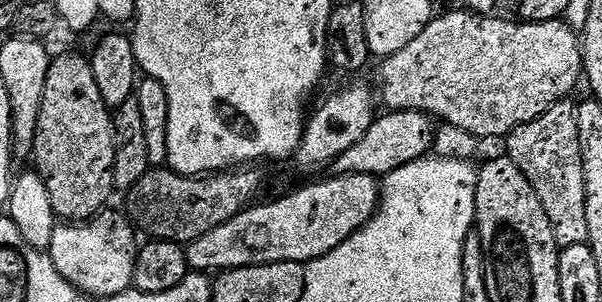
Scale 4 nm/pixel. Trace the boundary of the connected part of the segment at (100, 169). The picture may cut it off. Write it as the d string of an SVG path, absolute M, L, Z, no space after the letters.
M65 53L49 62L47 87L43 87L43 107L33 144L36 172L47 183L51 207L65 223L80 223L96 217L115 193L113 168L117 137L113 134L113 113L95 84L93 62L88 56Z

